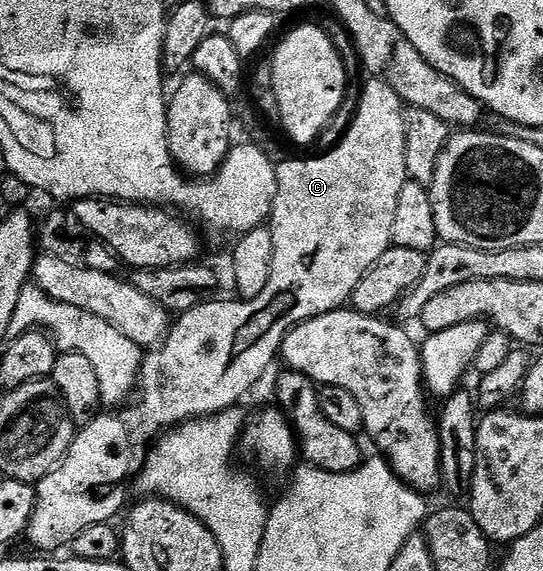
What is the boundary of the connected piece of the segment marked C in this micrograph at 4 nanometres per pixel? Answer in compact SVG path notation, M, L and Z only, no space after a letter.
M369 77L367 81L368 83L365 84L364 91L360 94L360 107L356 110L356 119L353 120L352 127L345 132L344 139L329 154L324 154L321 158L292 158L289 162L283 163L281 161L277 165L276 179L278 180L278 192L274 196L272 216L270 219L270 229L274 236L274 264L270 268L270 284L266 284L265 290L259 296L254 296L253 298L235 300L236 302L212 302L213 300L205 300L199 306L183 311L177 317L180 319L177 322L175 319L171 323L164 340L143 355L140 363L140 377L136 379L136 390L138 391L138 395L140 394L140 402L134 403L133 406L125 405L119 412L100 412L87 419L79 427L76 439L70 444L70 448L66 452L66 456L60 461L59 466L54 467L35 487L36 503L34 504L32 519L28 521L26 538L29 538L40 549L37 551L63 551L60 549L63 546L65 549L65 547L71 544L74 536L78 536L81 528L87 528L89 524L98 524L99 522L112 522L115 519L115 514L120 509L122 509L121 511L125 509L124 497L127 496L128 490L124 487L124 481L128 477L131 479L139 471L140 467L144 465L144 459L146 457L146 446L144 450L144 442L149 441L148 443L151 443L164 431L167 431L169 428L175 428L182 422L187 422L194 418L205 418L210 414L216 414L219 410L229 410L235 407L239 403L236 402L239 398L246 397L259 384L260 377L271 368L272 361L277 361L280 353L280 345L283 344L284 338L287 336L289 330L293 326L297 326L300 322L305 322L314 316L322 316L331 310L341 309L351 299L354 288L358 288L358 280L362 280L362 276L374 265L378 260L378 256L385 254L389 246L392 245L394 212L398 208L398 195L402 192L402 184L410 181L408 169L406 168L406 128L404 127L404 111L406 107L400 101L400 97L394 92L394 88L390 88L390 84L386 84L381 78L374 77Z

